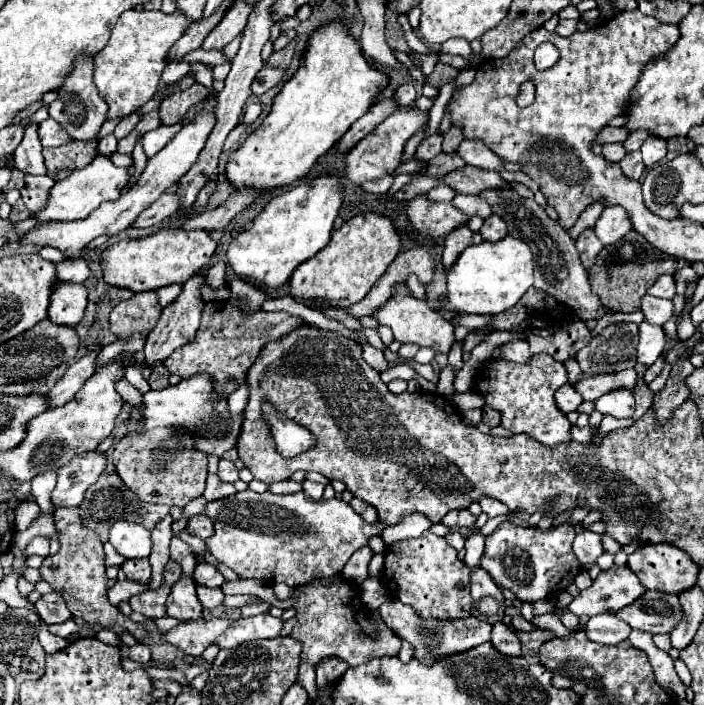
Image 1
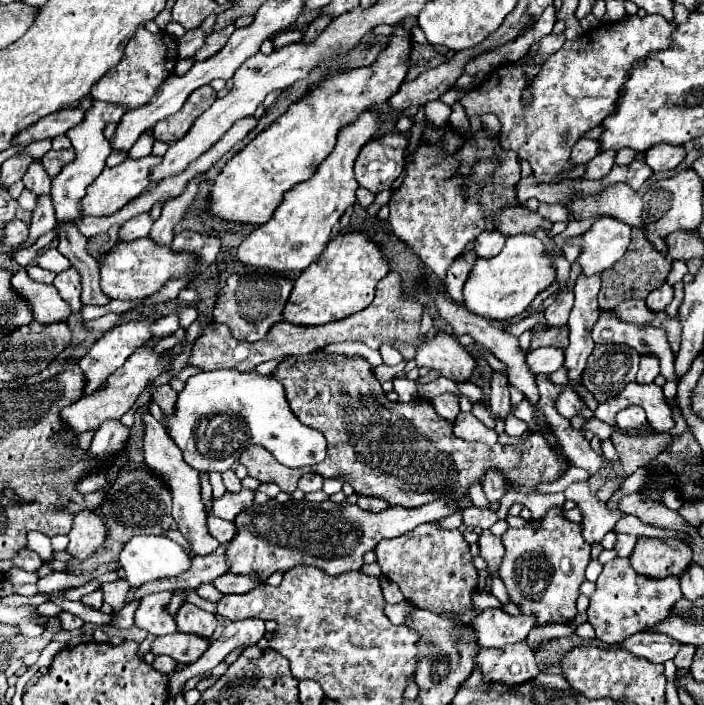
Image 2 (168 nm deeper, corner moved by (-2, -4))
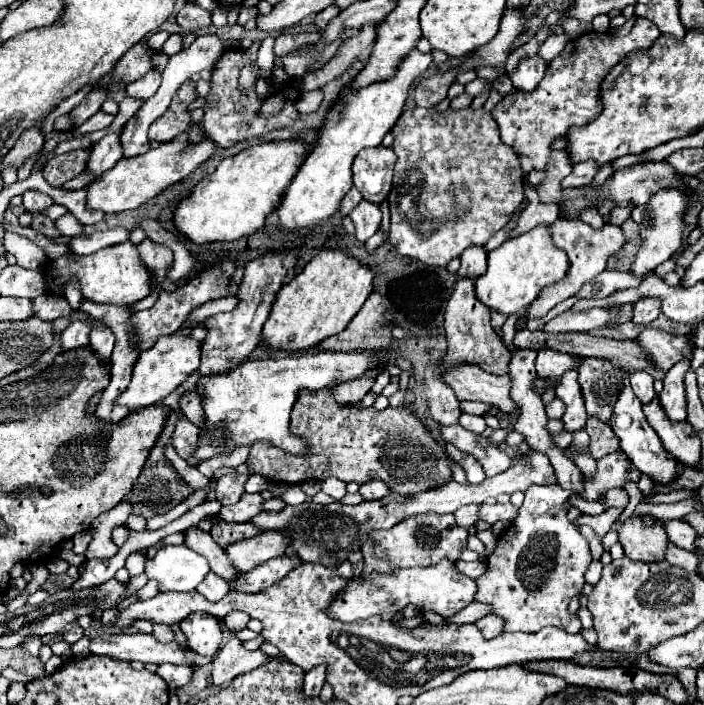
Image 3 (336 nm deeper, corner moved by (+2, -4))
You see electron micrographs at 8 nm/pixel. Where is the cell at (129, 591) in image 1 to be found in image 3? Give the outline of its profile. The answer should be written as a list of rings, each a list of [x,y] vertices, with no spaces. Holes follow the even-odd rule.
[[[279,530],[263,532],[255,538],[227,546],[225,552],[237,570],[249,572],[259,564],[285,554],[285,534],[281,534]]]

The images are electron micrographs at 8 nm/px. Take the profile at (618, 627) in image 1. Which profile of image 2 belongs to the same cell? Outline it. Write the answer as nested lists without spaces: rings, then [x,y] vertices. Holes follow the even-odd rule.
[[[641,632],[641,634],[631,634],[625,642],[621,642],[621,648],[651,662],[667,662],[679,652],[679,642],[665,634]]]

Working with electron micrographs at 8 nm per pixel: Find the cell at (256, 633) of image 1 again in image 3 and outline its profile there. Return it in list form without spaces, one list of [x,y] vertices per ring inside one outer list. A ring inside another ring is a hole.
[[[237,610],[223,618],[223,622],[227,624],[227,628],[229,628],[233,634],[237,634],[237,632],[243,630],[243,628],[247,628],[247,622],[249,622],[249,620],[251,620],[249,614],[245,614],[245,612],[237,612]]]

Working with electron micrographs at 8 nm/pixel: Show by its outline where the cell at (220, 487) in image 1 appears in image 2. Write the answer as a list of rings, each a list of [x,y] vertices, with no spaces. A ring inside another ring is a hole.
[[[241,490],[237,494],[225,492],[221,498],[213,498],[213,514],[223,520],[235,520],[235,516],[253,504],[253,492]]]

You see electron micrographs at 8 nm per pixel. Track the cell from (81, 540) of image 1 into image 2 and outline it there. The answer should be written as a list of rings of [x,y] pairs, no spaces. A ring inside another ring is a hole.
[[[83,510],[81,514],[75,514],[75,518],[73,518],[73,530],[69,532],[69,538],[71,538],[71,542],[67,546],[67,552],[73,558],[65,562],[65,574],[75,574],[77,568],[81,566],[81,562],[87,560],[87,558],[91,558],[95,554],[95,550],[99,546],[103,546],[103,542],[107,538],[107,528],[105,528],[103,520],[95,514],[95,510]]]

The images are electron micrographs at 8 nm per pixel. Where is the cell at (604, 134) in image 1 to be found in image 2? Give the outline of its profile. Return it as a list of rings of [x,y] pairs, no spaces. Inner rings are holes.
[[[581,138],[581,142],[577,142],[573,146],[573,162],[575,164],[587,164],[591,158],[597,156],[597,152],[601,150],[599,146],[599,140],[591,140],[591,138]]]

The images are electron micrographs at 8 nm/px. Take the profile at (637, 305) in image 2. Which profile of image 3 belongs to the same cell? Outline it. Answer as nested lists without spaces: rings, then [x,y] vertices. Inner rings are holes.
[[[625,304],[613,310],[605,310],[605,308],[589,308],[583,312],[577,312],[573,308],[565,310],[563,314],[555,316],[553,320],[549,320],[541,330],[549,332],[549,334],[561,334],[561,332],[589,332],[593,328],[605,326],[611,318],[615,318],[619,314],[621,322],[629,322],[633,316],[633,306]]]

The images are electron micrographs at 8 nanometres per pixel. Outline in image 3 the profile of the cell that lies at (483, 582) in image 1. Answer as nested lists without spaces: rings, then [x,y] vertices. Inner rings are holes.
[[[495,614],[483,616],[481,620],[475,622],[475,626],[481,630],[483,638],[487,638],[487,640],[491,640],[491,638],[495,638],[495,636],[499,636],[503,632],[503,620],[499,616],[495,616]]]

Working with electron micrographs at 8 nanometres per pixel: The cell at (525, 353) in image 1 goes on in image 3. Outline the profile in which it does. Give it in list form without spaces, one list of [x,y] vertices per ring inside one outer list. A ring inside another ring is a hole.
[[[539,350],[535,368],[537,368],[537,374],[543,378],[559,378],[561,374],[565,374],[565,370],[579,368],[581,362],[583,358],[577,358],[571,354],[561,354],[555,350]]]

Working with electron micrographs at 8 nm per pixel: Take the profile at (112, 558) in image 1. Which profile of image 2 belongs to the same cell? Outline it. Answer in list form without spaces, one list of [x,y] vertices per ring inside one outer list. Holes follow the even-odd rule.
[[[53,572],[53,574],[45,576],[45,578],[39,578],[37,588],[39,588],[41,594],[59,594],[59,592],[63,592],[67,588],[83,586],[89,580],[91,580],[91,574],[88,573],[79,574],[79,576],[75,576],[75,574],[69,576],[65,572]]]

